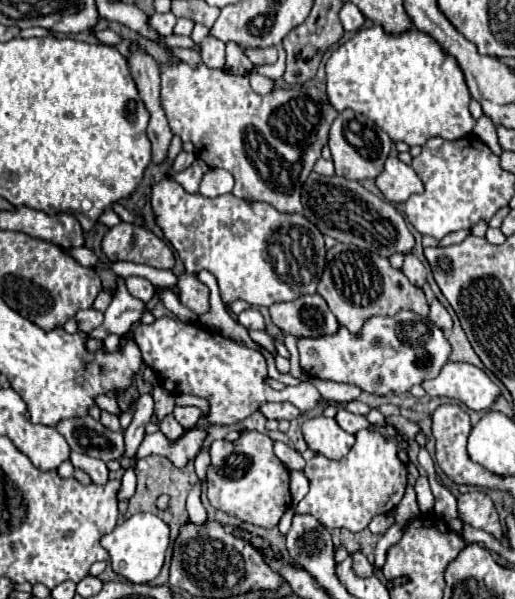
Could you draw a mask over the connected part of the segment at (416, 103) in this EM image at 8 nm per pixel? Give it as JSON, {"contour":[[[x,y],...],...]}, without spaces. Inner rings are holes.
{"contour":[[[381,26],[361,28],[351,40],[341,44],[325,64],[327,70],[327,96],[331,106],[339,112],[351,108],[359,114],[369,116],[383,128],[393,142],[403,140],[409,146],[423,146],[431,136],[441,136],[445,140],[459,140],[473,132],[475,118],[469,112],[471,94],[467,92],[467,82],[459,62],[447,54],[437,40],[411,28],[403,34],[387,34]]]}

